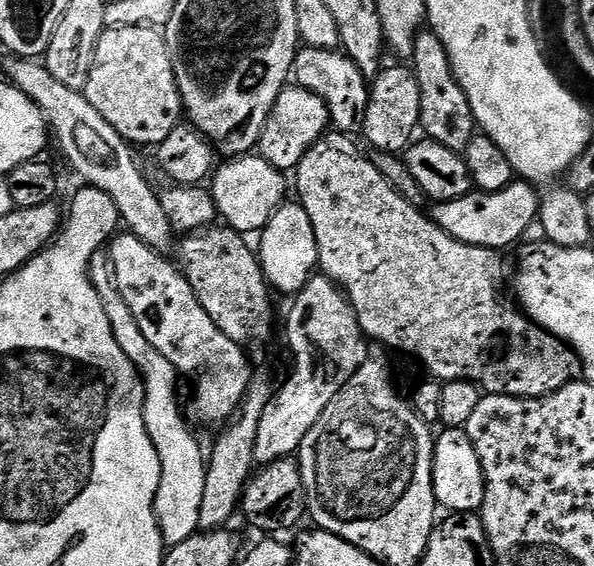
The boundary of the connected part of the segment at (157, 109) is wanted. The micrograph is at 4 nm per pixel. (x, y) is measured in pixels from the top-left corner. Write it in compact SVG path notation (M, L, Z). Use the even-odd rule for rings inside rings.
M113 26L104 29L102 36L97 40L97 48L93 56L93 68L89 68L89 80L87 81L85 93L89 104L93 104L93 108L97 108L97 112L101 112L101 116L105 116L105 120L109 120L109 124L113 124L115 131L117 131L128 144L134 144L136 147L138 147L137 145L151 146L151 148L159 147L165 140L165 136L169 136L169 132L173 132L173 128L180 125L181 122L183 101L179 96L177 80L173 72L173 64L171 63L171 57L167 51L167 42L158 29L149 26Z

